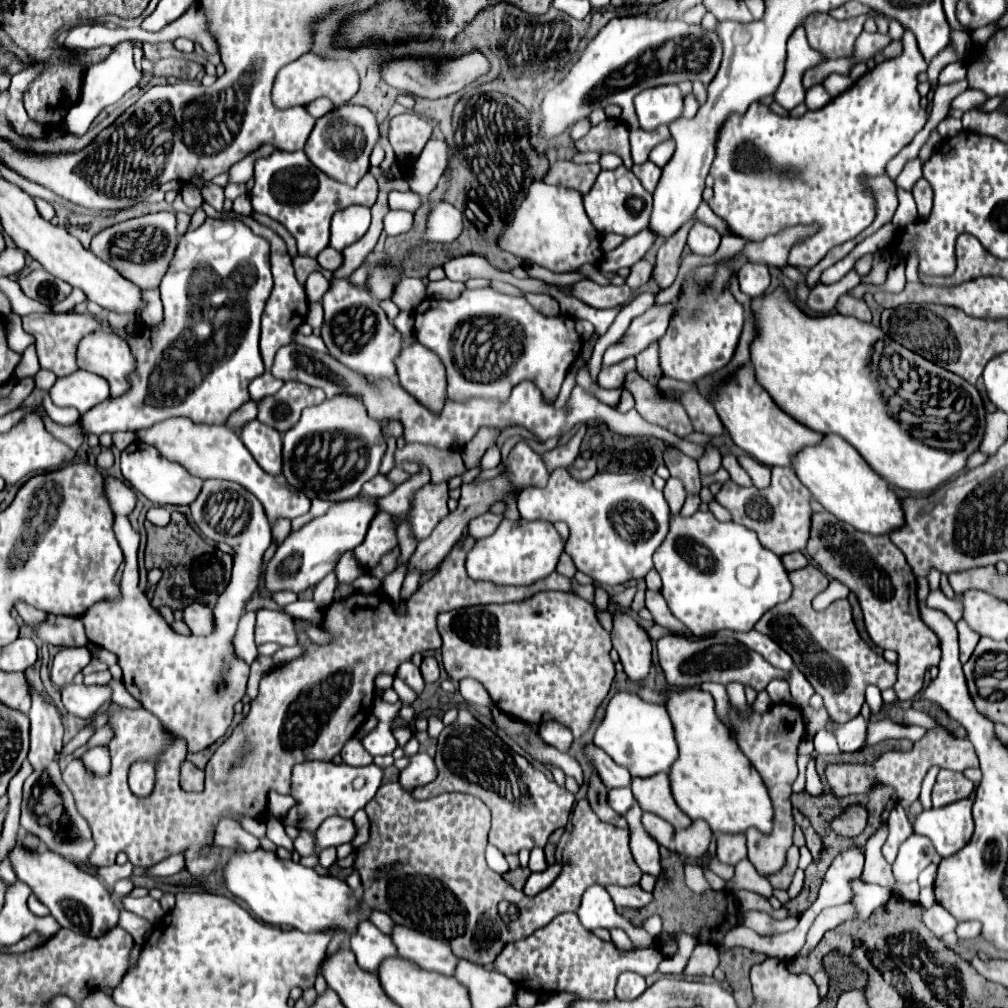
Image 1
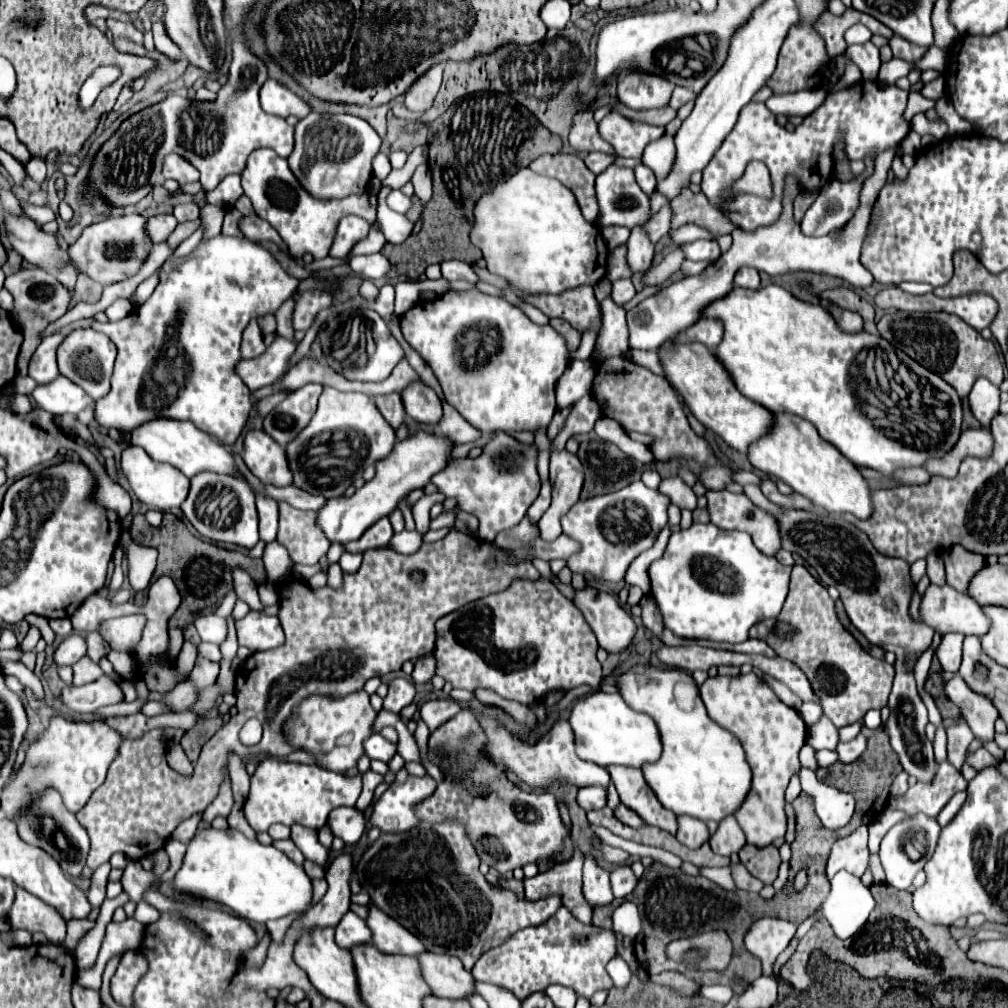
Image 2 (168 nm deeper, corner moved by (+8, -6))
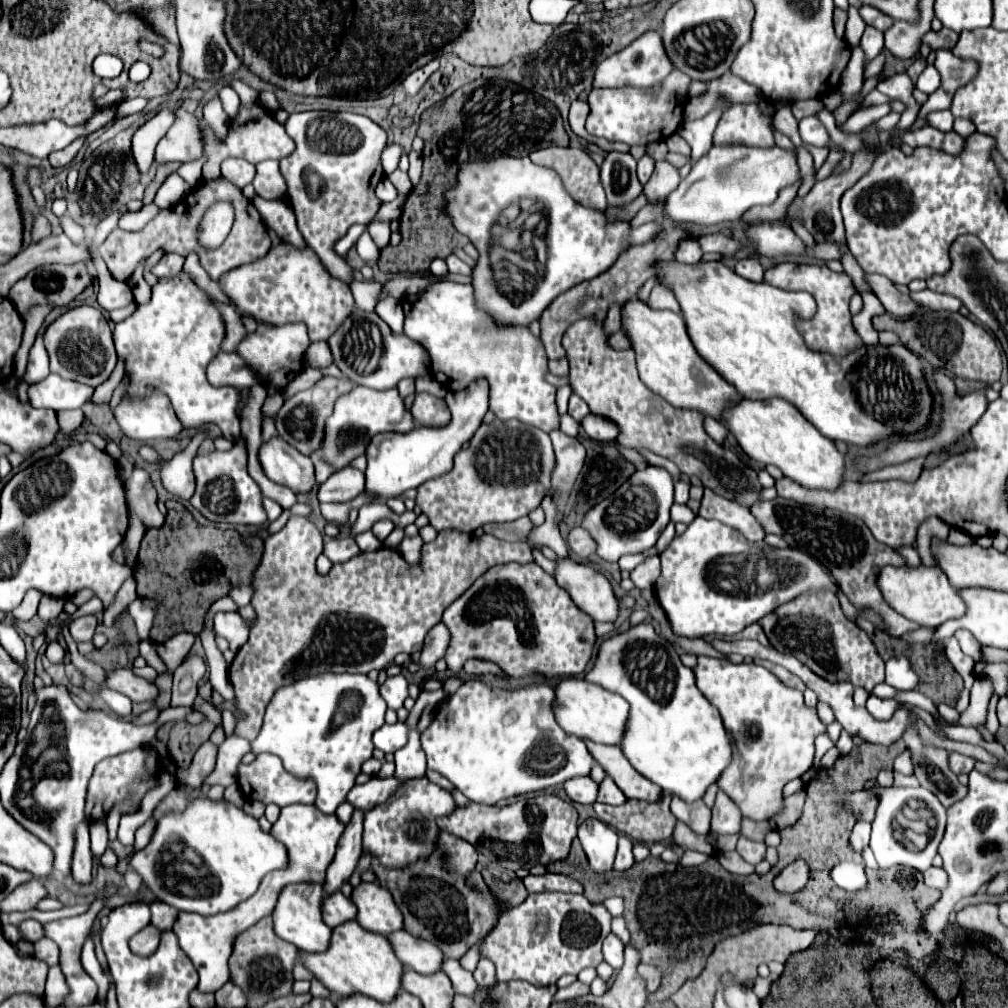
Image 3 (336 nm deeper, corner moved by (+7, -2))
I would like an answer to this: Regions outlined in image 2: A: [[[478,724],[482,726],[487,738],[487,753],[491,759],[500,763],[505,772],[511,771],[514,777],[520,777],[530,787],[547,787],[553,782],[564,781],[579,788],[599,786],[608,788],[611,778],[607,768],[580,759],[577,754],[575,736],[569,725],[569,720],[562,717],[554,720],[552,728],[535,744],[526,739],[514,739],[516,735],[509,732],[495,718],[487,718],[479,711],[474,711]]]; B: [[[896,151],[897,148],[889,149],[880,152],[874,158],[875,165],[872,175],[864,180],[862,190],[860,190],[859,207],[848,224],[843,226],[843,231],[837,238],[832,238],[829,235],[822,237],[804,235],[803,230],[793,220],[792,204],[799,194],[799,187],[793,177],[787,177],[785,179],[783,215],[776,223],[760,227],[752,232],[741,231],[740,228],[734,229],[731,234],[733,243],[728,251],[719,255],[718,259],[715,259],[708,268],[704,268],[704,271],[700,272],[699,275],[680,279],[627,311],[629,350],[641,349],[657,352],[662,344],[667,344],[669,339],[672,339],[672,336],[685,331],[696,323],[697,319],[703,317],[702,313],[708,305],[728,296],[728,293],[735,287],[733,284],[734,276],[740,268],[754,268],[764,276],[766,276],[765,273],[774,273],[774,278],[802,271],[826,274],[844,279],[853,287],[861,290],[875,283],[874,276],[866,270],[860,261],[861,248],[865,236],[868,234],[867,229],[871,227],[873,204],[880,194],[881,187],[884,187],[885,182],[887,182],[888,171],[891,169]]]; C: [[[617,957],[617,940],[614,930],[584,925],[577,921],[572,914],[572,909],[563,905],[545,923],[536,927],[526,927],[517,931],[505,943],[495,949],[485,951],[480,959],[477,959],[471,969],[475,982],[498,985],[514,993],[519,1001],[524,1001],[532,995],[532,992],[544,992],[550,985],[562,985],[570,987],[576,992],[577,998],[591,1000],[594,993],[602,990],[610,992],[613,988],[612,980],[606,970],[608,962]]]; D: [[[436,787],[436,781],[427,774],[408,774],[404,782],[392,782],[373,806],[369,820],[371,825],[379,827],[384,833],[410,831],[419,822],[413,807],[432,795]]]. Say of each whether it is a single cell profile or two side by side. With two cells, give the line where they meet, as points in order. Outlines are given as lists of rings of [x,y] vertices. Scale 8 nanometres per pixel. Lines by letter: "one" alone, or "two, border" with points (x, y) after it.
A: one
B: one
C: one
D: one

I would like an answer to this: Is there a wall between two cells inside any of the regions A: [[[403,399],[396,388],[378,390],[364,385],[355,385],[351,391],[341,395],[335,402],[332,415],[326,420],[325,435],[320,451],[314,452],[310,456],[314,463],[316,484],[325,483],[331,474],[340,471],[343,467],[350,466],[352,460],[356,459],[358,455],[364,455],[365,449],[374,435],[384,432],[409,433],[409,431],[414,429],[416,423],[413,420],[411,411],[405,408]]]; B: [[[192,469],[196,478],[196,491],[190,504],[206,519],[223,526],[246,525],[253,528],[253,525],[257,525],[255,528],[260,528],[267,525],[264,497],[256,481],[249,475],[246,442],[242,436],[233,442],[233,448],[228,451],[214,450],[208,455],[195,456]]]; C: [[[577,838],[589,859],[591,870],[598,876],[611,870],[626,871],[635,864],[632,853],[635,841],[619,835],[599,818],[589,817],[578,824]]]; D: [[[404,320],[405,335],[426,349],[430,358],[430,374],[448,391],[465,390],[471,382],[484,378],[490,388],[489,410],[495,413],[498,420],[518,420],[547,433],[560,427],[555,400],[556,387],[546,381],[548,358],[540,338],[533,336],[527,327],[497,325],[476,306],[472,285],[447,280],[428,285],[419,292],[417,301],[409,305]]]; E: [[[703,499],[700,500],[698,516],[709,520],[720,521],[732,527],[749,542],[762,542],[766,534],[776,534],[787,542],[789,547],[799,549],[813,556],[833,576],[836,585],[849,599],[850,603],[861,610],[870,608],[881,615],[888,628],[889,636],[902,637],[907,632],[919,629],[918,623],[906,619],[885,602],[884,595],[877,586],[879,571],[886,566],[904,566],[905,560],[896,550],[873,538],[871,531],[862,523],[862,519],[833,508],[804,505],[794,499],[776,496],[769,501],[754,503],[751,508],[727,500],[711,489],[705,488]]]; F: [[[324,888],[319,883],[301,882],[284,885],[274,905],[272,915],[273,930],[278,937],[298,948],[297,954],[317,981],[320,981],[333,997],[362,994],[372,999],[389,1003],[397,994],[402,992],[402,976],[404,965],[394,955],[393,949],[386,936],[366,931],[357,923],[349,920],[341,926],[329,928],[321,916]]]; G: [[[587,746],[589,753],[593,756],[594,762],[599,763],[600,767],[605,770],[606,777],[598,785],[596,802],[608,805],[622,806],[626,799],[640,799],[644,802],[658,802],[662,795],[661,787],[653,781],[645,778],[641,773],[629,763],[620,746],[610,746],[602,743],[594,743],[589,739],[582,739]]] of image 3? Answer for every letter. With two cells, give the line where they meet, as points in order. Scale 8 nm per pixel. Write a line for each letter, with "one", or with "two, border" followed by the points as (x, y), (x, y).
A: one
B: one
C: two, border (619, 835), (613, 859), (613, 869)
D: one
E: two, border (750, 508), (750, 513), (766, 533)
F: two, border (332, 928), (328, 944), (322, 950), (298, 950)
G: two, border (606, 776), (616, 786), (628, 798)

